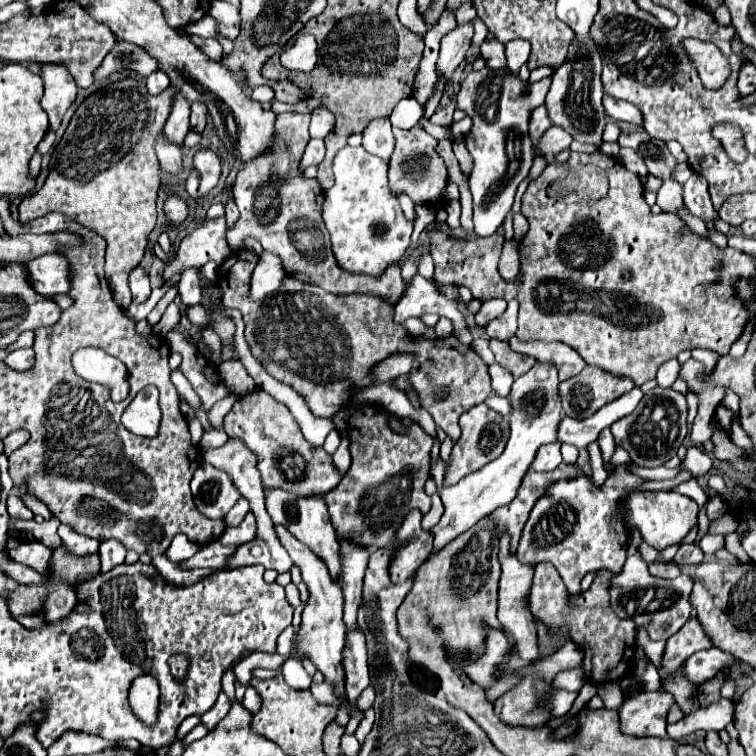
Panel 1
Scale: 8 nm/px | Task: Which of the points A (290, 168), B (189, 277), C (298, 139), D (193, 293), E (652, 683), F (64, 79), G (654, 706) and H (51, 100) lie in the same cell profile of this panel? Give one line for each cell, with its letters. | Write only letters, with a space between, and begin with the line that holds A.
A C
B D
E
F H
G

